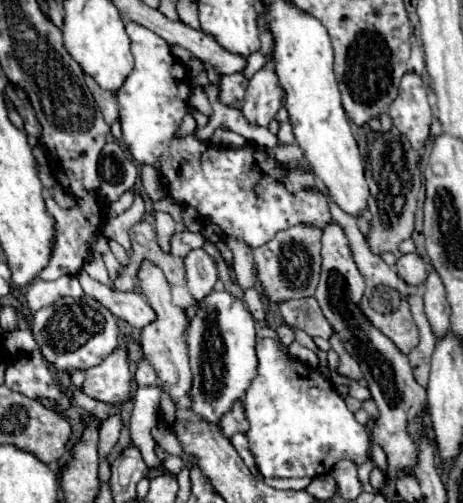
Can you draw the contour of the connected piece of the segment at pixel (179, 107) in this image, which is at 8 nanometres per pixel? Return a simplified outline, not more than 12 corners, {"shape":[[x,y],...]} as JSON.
{"shape":[[126,23],[124,147],[250,249],[332,223],[316,177],[264,147],[176,137],[186,67]]}

